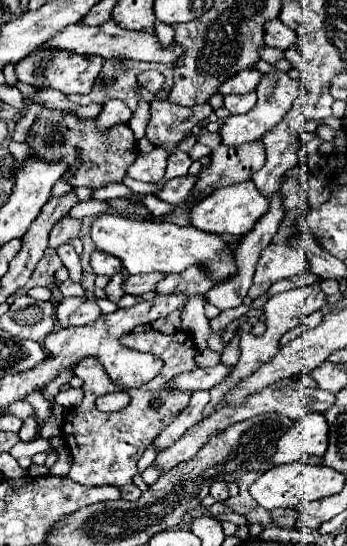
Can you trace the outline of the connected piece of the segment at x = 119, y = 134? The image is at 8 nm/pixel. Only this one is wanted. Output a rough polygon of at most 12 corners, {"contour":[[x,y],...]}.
{"contour":[[46,104],[28,132],[30,158],[64,162],[74,188],[120,182],[138,156],[128,124]]}

